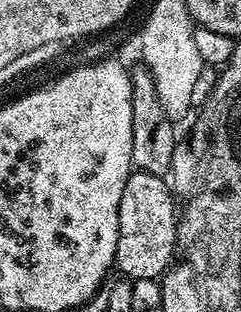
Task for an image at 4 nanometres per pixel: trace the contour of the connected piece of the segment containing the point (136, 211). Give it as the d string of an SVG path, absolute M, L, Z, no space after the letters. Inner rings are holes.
M143 170L131 173L130 178L124 184L124 192L120 196L120 204L118 205L118 239L116 240L116 256L114 261L116 263L116 270L119 270L119 275L125 276L130 280L137 280L139 278L152 278L155 280L161 279L162 275L167 270L171 269L174 258L174 250L176 254L176 243L178 242L178 219L179 215L174 214L174 198L170 195L170 190L166 187L167 179L161 174L148 174Z

